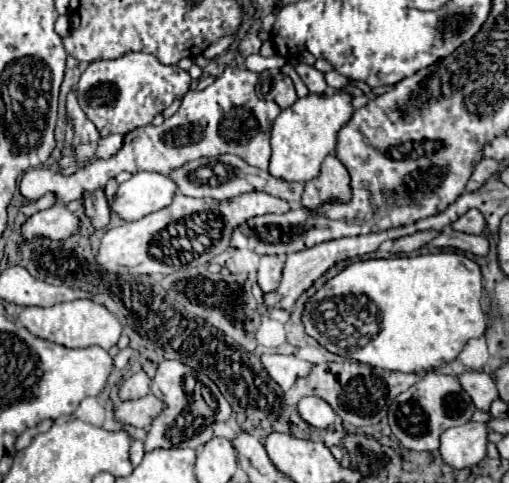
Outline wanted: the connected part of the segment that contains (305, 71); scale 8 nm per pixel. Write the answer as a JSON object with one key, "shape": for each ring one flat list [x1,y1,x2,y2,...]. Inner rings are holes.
{"shape":[[292,60,292,64,294,64,298,76,304,80,304,84,308,86,310,92,316,92,316,94,326,92,328,84,326,84,322,72,318,72,314,66,308,66,308,64,304,64,304,62,294,62,294,60]]}

